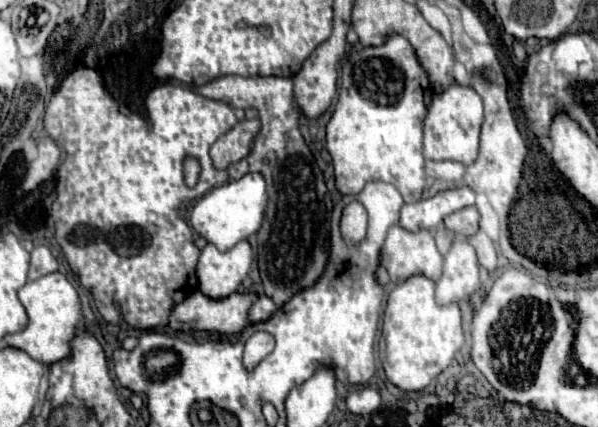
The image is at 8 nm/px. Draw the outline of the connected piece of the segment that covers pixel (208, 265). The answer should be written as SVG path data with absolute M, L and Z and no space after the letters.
M241 240L227 252L219 252L213 244L207 244L197 264L199 290L211 298L233 294L241 280L247 276L251 262L253 250L247 240Z

